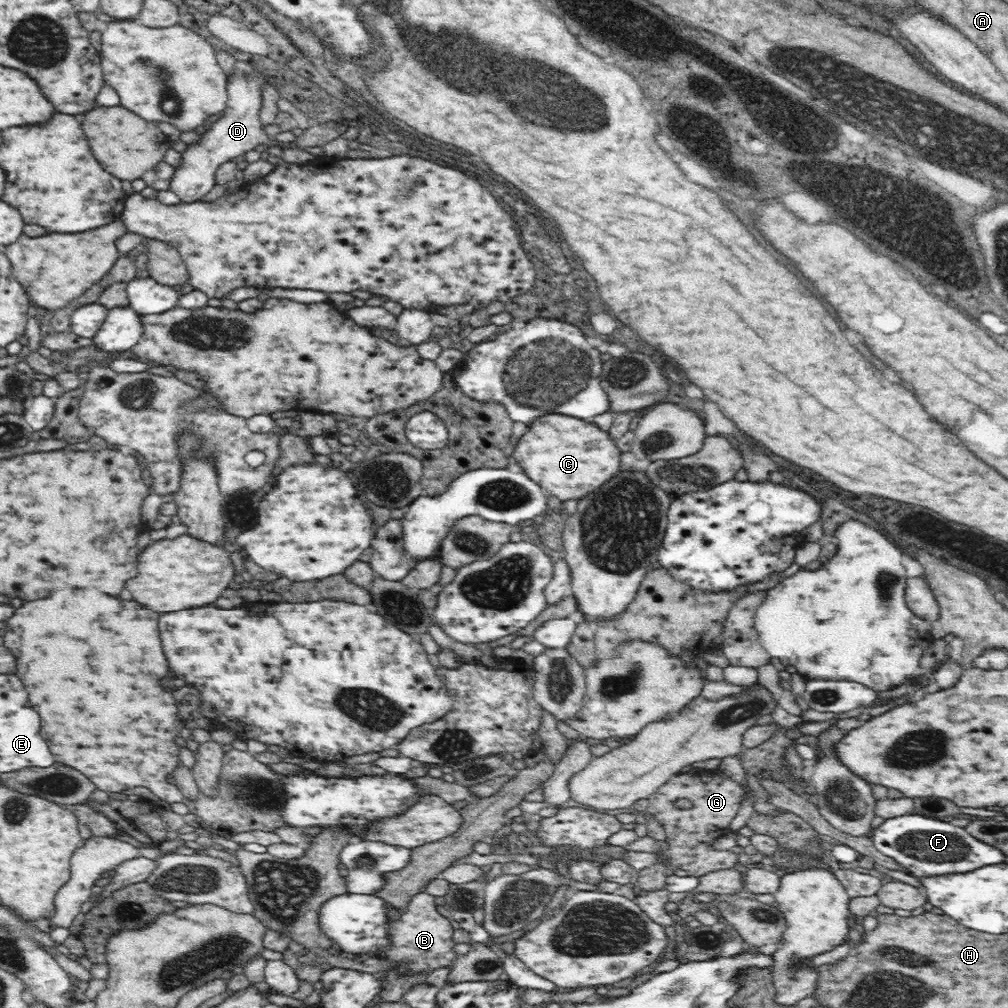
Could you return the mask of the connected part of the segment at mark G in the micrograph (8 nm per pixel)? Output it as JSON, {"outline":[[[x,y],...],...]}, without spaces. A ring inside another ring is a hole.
{"outline":[[[706,771],[697,775],[681,772],[674,775],[649,798],[646,813],[651,814],[666,833],[667,857],[671,868],[687,870],[689,876],[702,877],[714,870],[729,869],[738,862],[738,850],[716,850],[710,840],[720,838],[740,810],[740,802],[749,787],[736,783],[727,775]],[[680,802],[692,802],[691,808],[680,808]]]}

